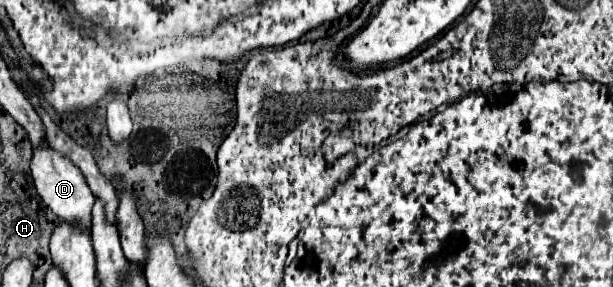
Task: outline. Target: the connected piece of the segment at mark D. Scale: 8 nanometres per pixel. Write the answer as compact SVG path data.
M39 148L37 152L33 152L31 176L33 176L35 188L37 188L43 204L59 220L65 220L67 224L77 224L77 228L85 228L85 232L89 232L95 196L91 194L89 188L85 188L85 178L81 176L81 172L77 172L77 168L63 154L55 152L53 148Z

